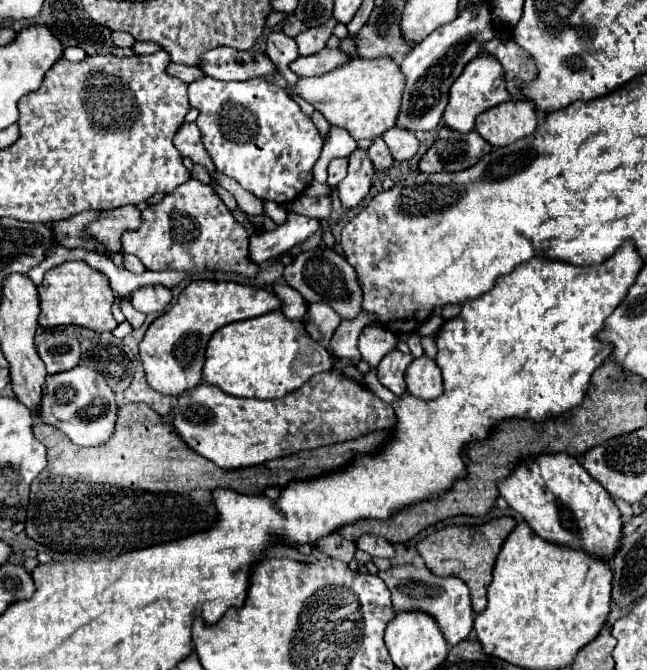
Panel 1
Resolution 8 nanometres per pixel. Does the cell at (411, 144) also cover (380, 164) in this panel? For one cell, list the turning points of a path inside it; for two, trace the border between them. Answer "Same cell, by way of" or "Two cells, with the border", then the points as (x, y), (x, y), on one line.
Two cells, with the border (382, 137), (385, 141), (385, 144), (387, 144), (387, 146), (389, 147), (389, 150), (391, 151), (391, 154), (393, 155), (395, 162)

